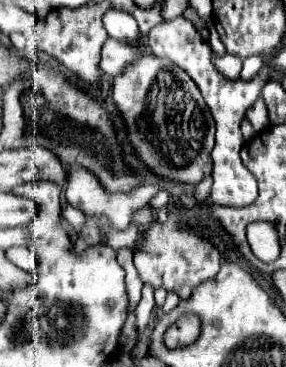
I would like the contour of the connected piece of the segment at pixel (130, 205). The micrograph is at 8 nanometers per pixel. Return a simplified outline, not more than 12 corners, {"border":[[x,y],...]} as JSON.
{"border":[[67,166],[67,202],[127,228],[133,212],[159,192],[109,194],[81,166]]}

